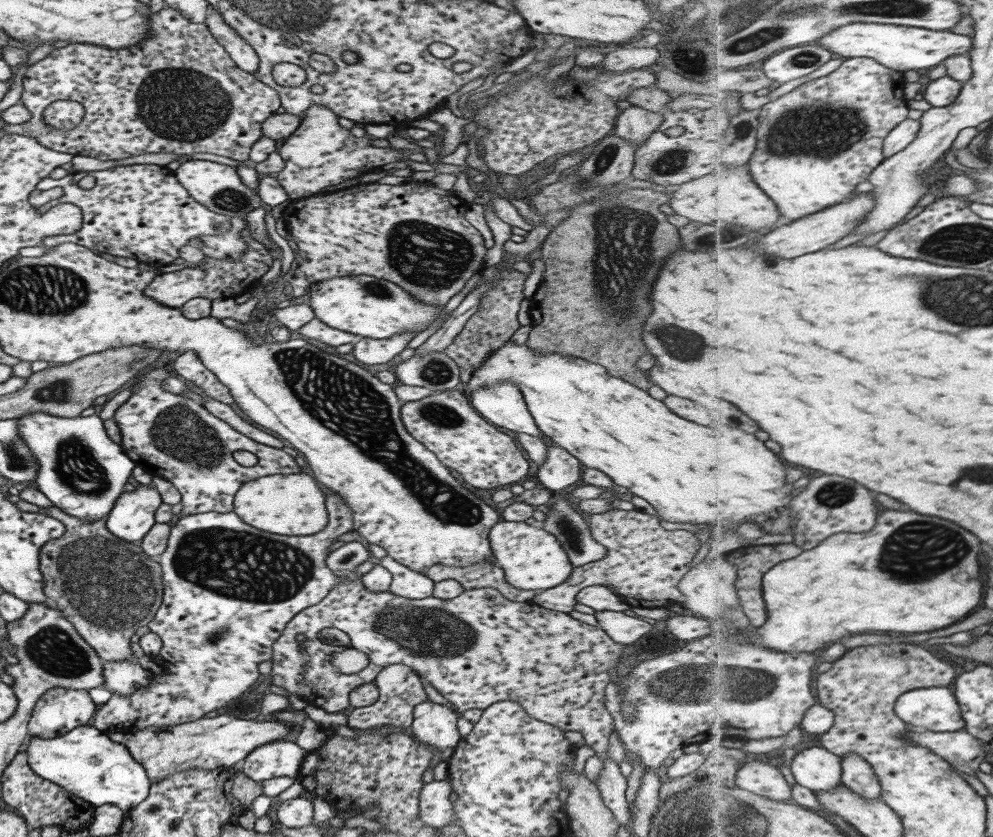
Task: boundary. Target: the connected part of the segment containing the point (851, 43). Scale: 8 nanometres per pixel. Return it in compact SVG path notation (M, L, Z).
M856 22L846 24L830 34L826 34L820 41L826 48L830 48L838 56L845 59L870 57L878 60L890 68L907 71L934 69L944 65L948 58L968 54L971 56L974 50L975 37L964 34L955 34L945 30L930 30L917 26L898 26L898 24L872 24L870 22Z

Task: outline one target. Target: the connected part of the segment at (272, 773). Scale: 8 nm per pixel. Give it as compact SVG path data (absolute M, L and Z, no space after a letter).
M294 739L270 742L252 750L244 758L241 771L259 783L279 776L297 778L308 752L295 743Z

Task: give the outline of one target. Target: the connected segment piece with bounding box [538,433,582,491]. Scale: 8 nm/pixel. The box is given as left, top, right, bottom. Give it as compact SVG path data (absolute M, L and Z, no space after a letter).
M544 433L541 439L546 444L548 453L545 462L538 467L538 481L546 489L554 491L576 484L581 478L582 465L579 460L556 443L552 444L552 440Z

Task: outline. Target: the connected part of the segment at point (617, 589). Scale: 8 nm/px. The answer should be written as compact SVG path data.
M636 508L629 511L612 509L604 514L593 514L589 524L592 537L606 546L608 554L602 560L573 567L566 582L537 592L532 602L548 610L571 613L577 604L577 592L594 585L612 588L614 594L621 597L630 608L662 608L683 601L678 584L705 552L706 541L702 535L684 529L665 530L660 525L660 518Z

